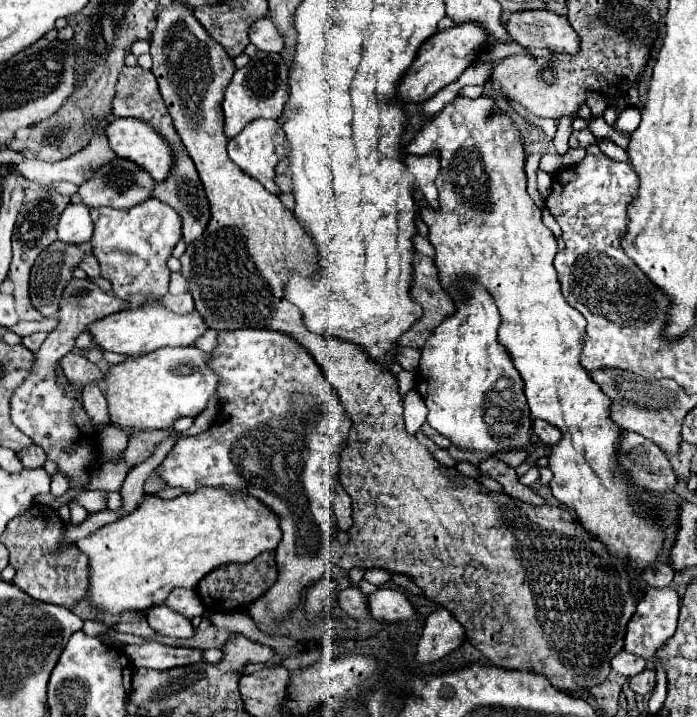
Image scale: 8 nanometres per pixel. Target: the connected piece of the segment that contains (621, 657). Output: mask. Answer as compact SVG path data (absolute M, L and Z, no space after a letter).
M620 651L618 655L614 655L614 659L610 661L610 667L614 673L618 675L624 675L624 677L634 677L638 675L640 671L646 669L646 659L638 657L638 655L632 655L632 653L626 653L626 651Z

